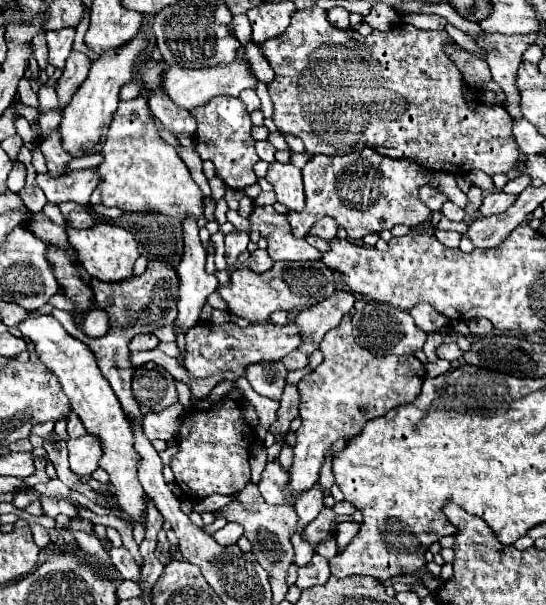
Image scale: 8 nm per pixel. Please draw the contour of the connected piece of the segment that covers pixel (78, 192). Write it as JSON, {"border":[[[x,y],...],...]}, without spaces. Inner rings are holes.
{"border":[[[93,168],[75,170],[61,178],[53,178],[49,174],[37,174],[37,184],[45,192],[51,204],[61,202],[77,202],[81,206],[89,204],[89,196],[97,186],[97,172]]]}

